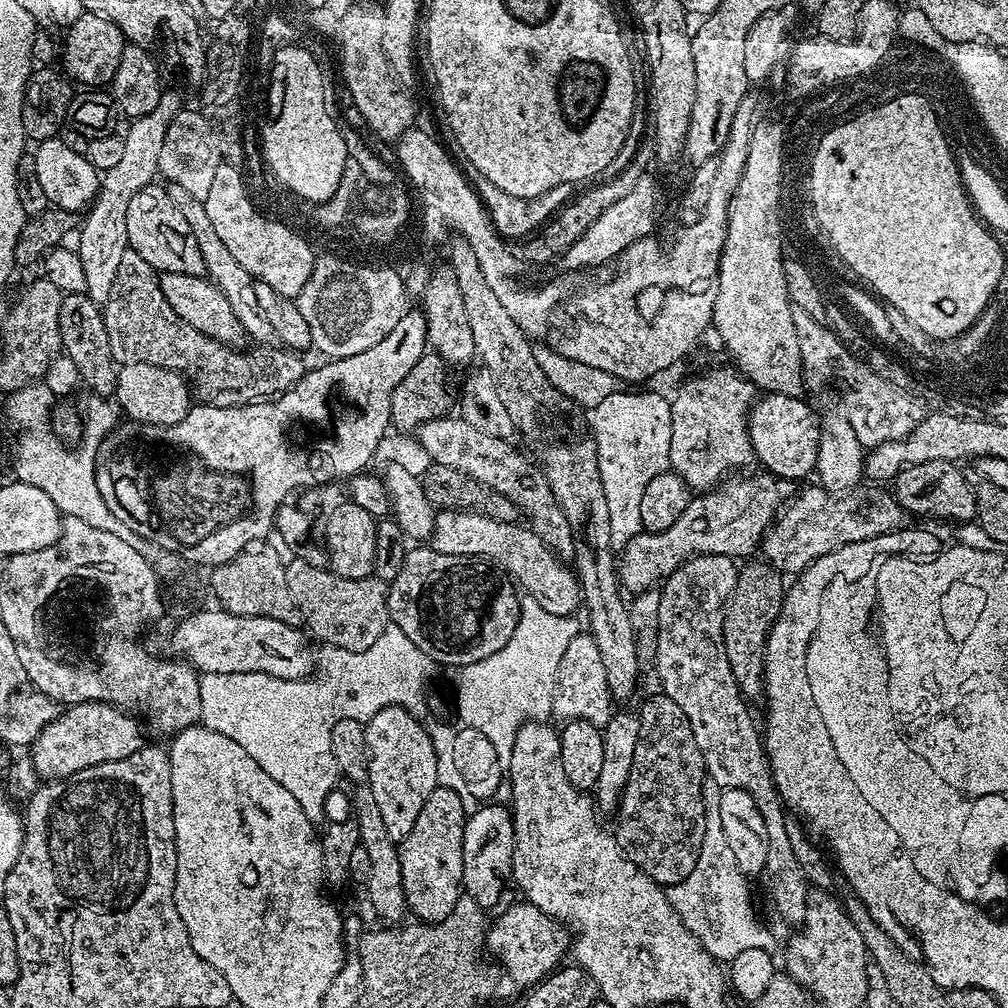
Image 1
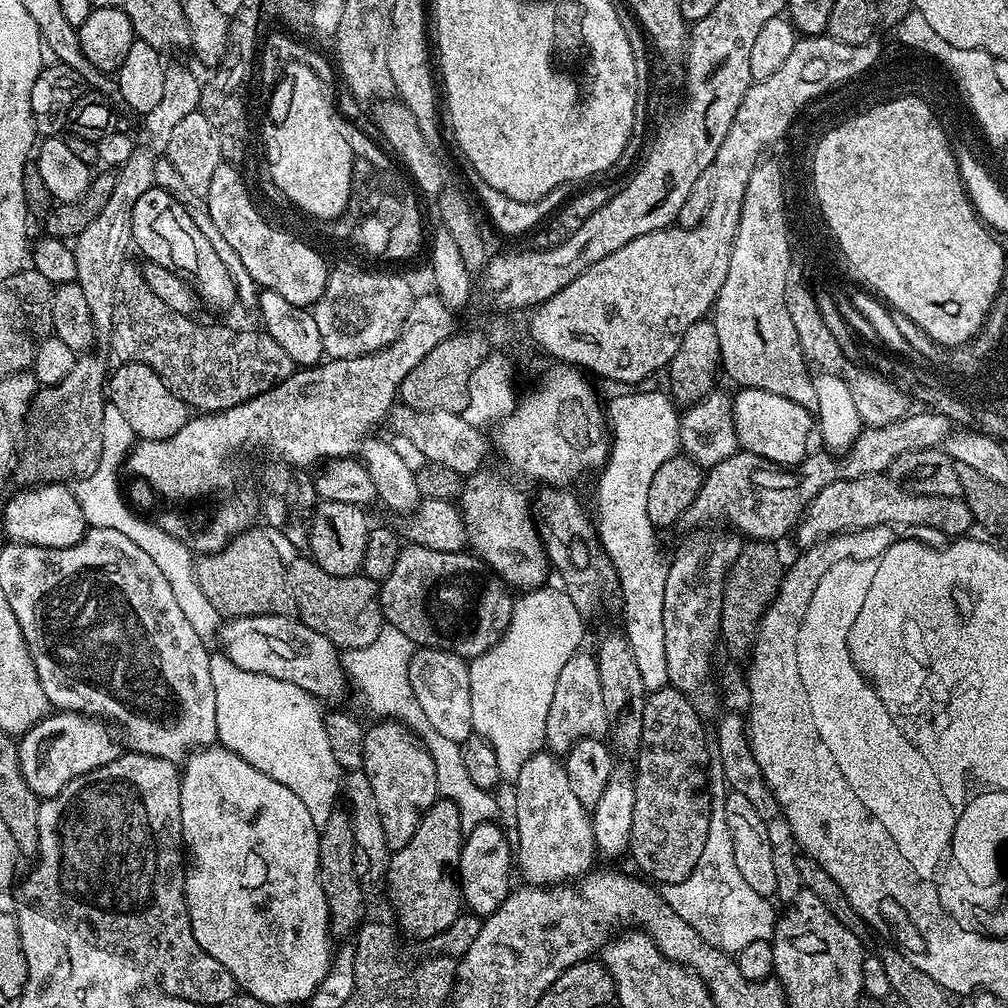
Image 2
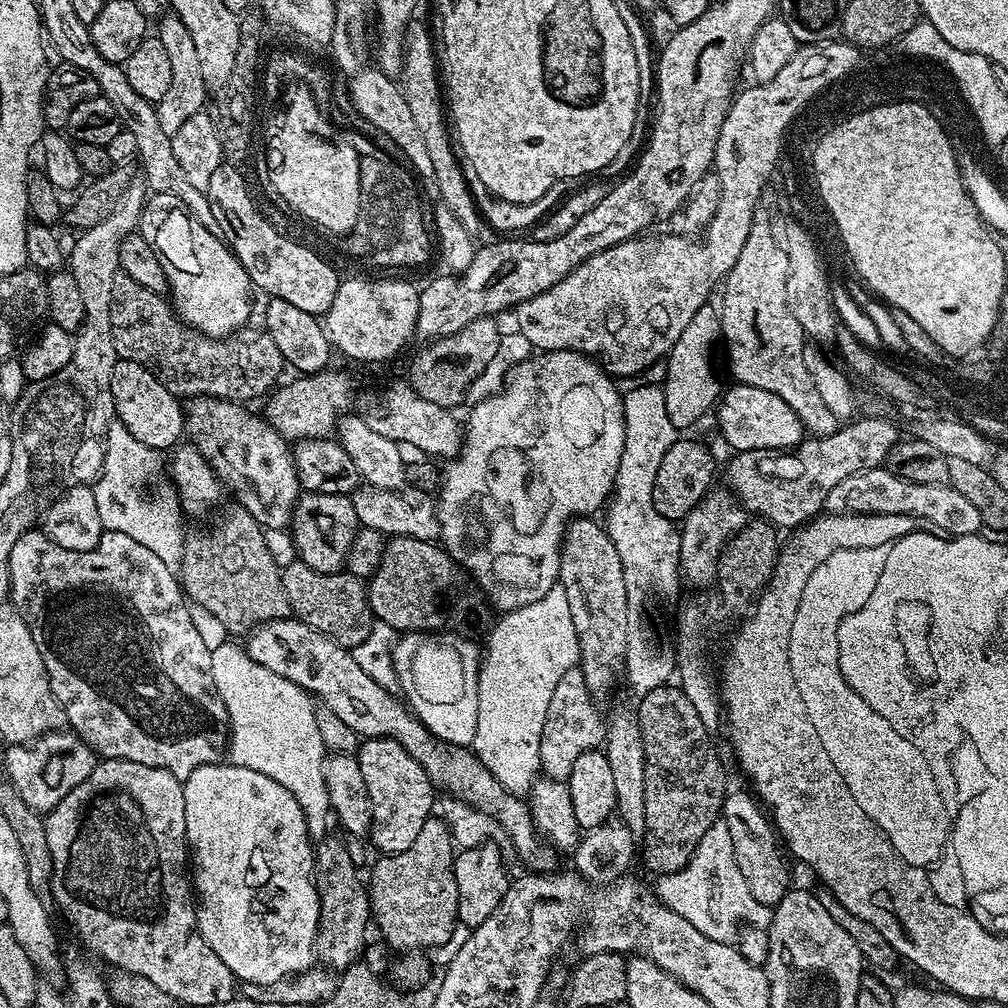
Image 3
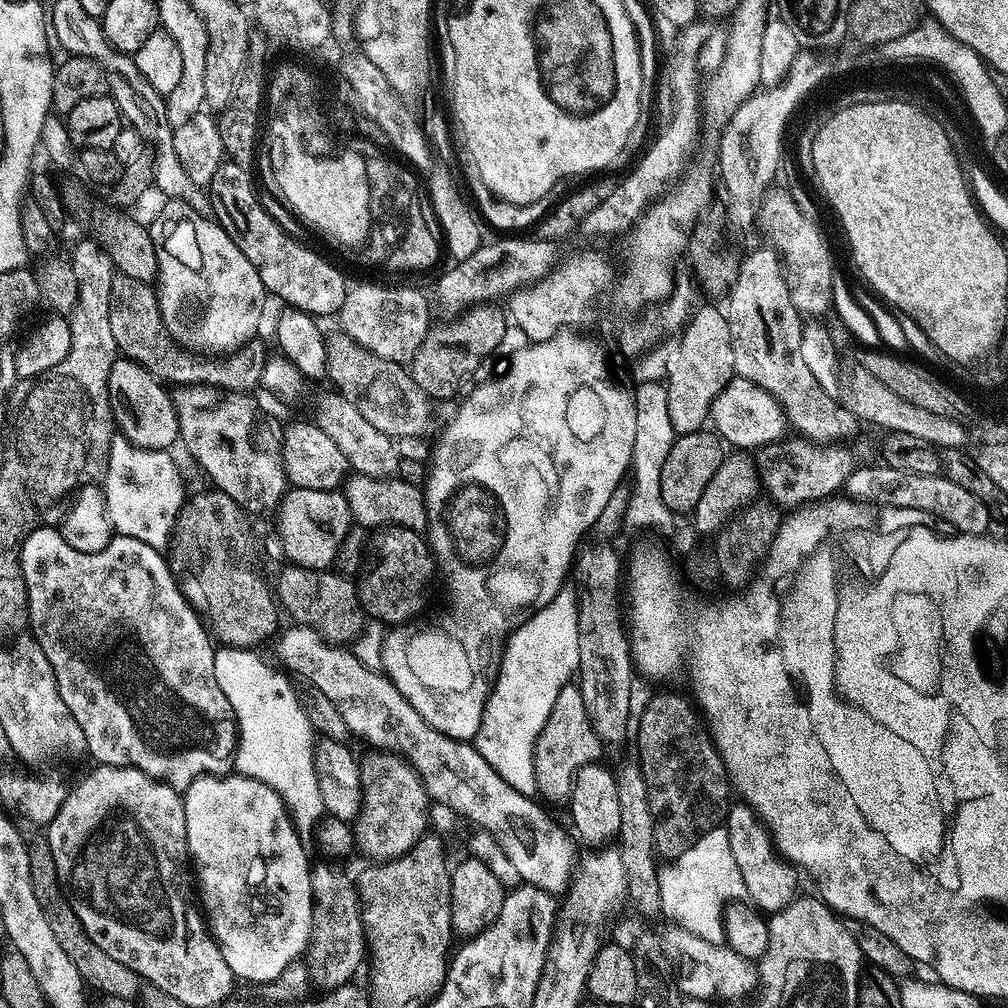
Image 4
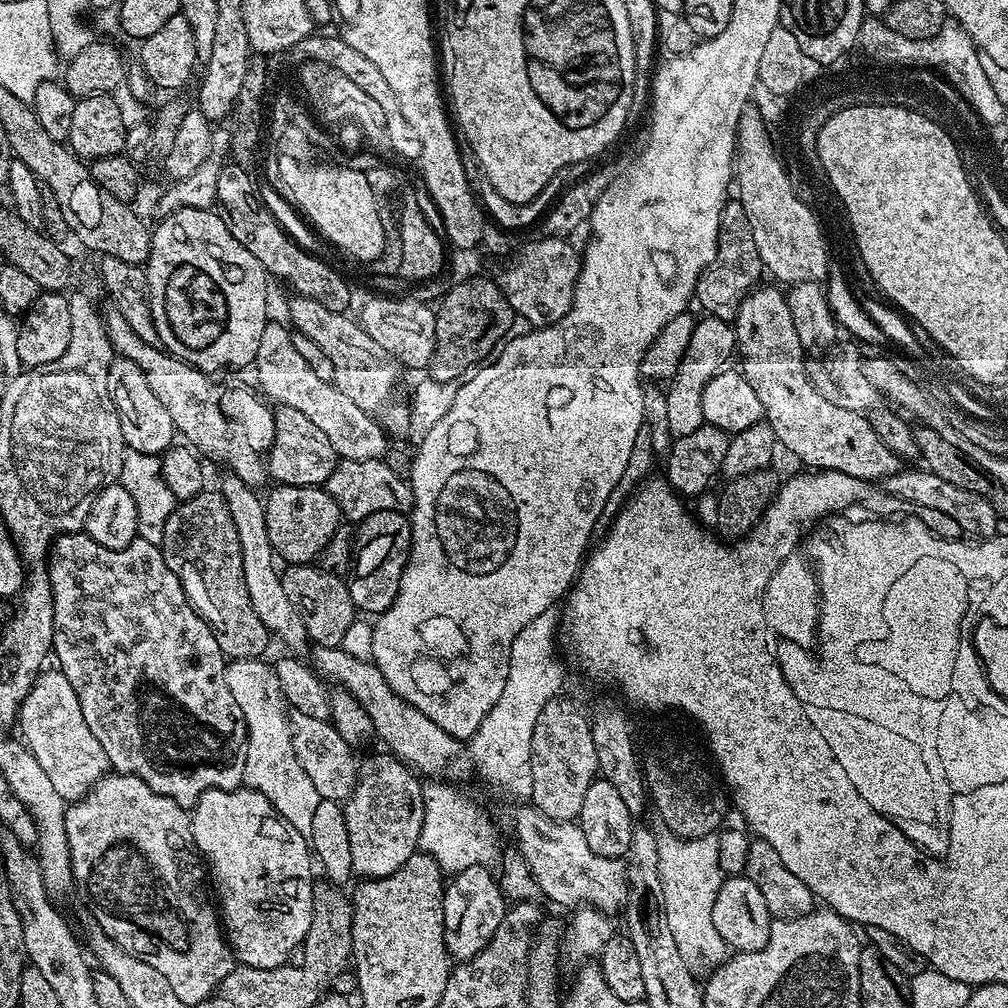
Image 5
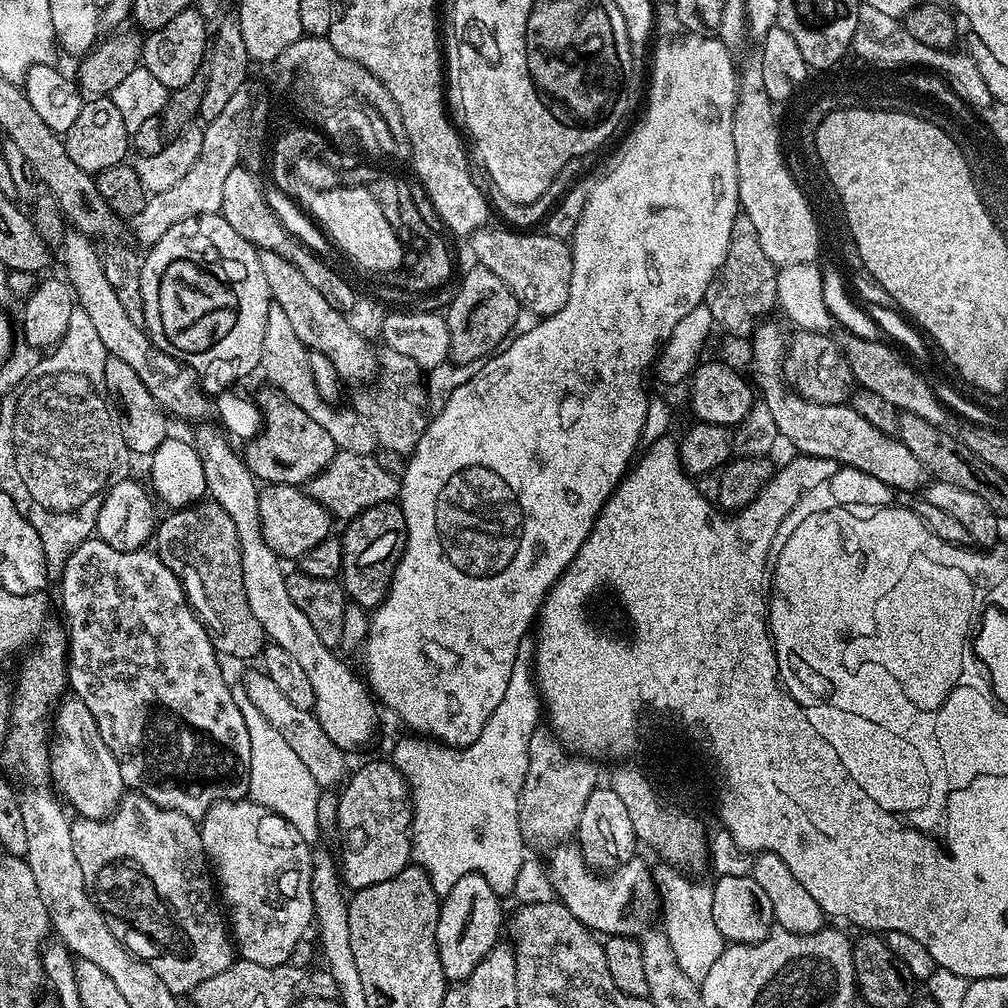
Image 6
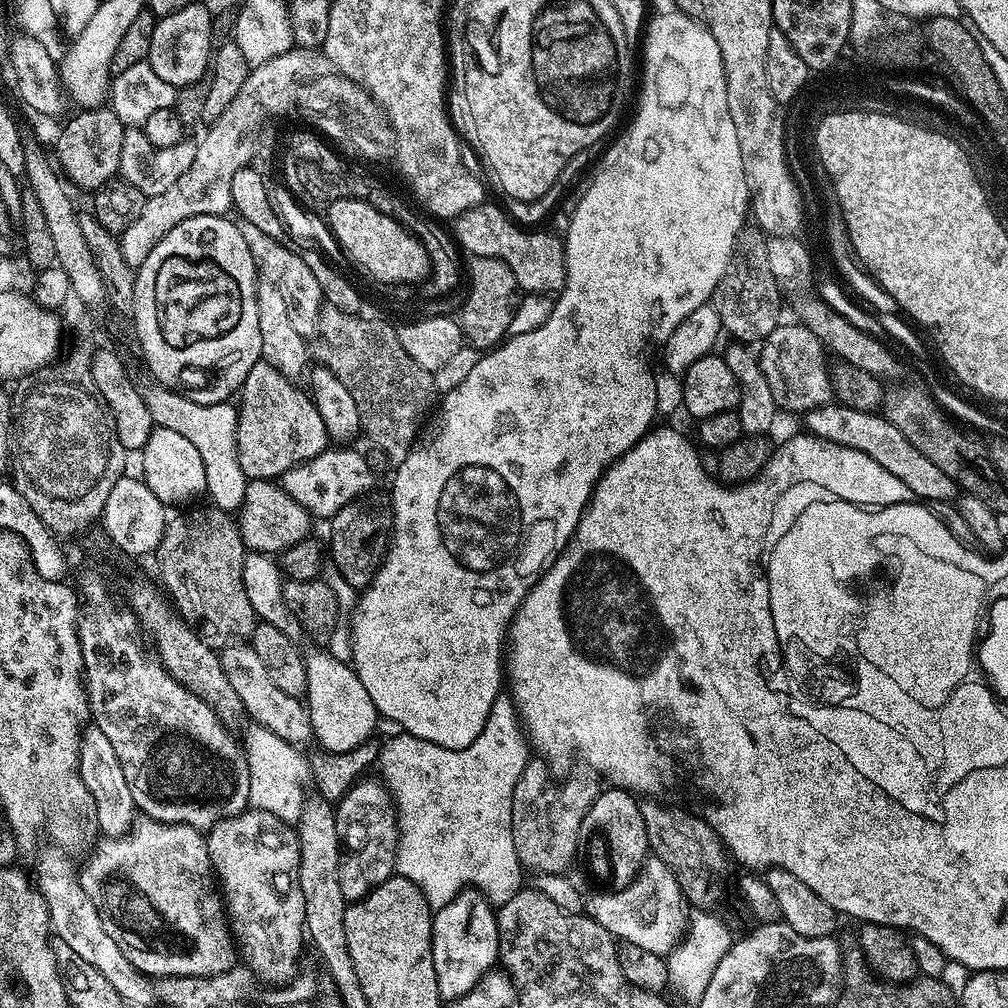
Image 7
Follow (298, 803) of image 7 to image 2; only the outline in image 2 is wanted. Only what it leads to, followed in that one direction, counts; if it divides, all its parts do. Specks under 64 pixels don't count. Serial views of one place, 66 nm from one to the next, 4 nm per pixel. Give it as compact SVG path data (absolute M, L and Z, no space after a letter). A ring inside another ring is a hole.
M223 654L212 656L210 678L214 686L219 743L234 754L246 758L254 770L262 770L262 774L270 774L274 782L282 782L282 786L294 790L294 794L302 798L306 810L310 810L310 818L314 818L317 828L326 826L327 819L338 808L336 796L338 800L342 792L342 770L338 762L334 762L334 754L330 754L330 741L326 738L324 725L326 712L325 709L320 709L321 701L290 682L242 670Z

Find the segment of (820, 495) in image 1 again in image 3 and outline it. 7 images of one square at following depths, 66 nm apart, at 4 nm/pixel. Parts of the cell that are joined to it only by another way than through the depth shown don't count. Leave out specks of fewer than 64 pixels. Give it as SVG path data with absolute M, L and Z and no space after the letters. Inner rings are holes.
M887 466L866 468L863 472L855 472L850 478L838 482L838 486L828 492L826 508L832 514L845 512L874 516L916 516L919 520L927 520L933 529L949 537L975 536L984 528L982 514L978 512L977 507L965 495L954 490L951 484L920 484L918 481L899 476Z

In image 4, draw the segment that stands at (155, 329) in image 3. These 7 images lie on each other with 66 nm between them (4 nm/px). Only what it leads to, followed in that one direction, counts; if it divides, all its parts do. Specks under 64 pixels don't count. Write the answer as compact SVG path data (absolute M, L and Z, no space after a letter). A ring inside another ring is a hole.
M113 275L110 290L110 330L114 330L114 342L121 357L142 364L157 380L169 385L214 384L217 388L227 388L232 392L251 393L252 387L260 384L266 359L266 351L264 352L264 344L260 338L249 340L243 348L227 358L201 358L170 338L162 322L155 287L152 284L143 284L138 278Z

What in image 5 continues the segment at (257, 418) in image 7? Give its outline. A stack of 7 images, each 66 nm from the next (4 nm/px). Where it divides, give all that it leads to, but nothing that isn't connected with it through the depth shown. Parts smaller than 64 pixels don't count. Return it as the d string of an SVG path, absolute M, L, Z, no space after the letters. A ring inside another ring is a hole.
M285 404L279 405L273 411L274 442L268 447L266 453L266 472L269 477L276 479L277 485L290 486L327 485L330 474L336 469L338 457L334 446L330 446L330 438L326 438L317 426L299 410L294 410Z

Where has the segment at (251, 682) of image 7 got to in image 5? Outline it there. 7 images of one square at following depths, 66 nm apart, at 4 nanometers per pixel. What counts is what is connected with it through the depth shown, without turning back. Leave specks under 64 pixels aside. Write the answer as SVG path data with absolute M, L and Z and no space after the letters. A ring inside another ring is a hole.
M288 712L288 729L292 735L294 754L306 770L306 778L314 782L314 790L318 790L321 799L343 802L351 796L358 775L358 756L351 746L342 739L342 734L331 720L310 718L301 712Z

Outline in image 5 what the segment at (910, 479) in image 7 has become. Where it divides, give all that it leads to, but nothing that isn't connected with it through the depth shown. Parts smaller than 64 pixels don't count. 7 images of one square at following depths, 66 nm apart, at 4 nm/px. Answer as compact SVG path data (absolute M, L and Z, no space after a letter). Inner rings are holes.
M757 286L740 304L736 312L734 327L738 345L742 371L746 382L754 386L754 394L758 394L758 402L764 407L764 420L774 430L779 447L793 452L798 459L812 470L827 470L850 474L850 478L858 478L862 482L876 480L883 482L888 476L901 471L902 459L890 450L874 432L867 415L854 410L842 410L842 406L834 406L830 398L822 398L822 394L812 385L809 373L804 372L804 357L806 351L800 345L798 333L794 330L794 321L790 314L785 293L779 287L764 288Z

